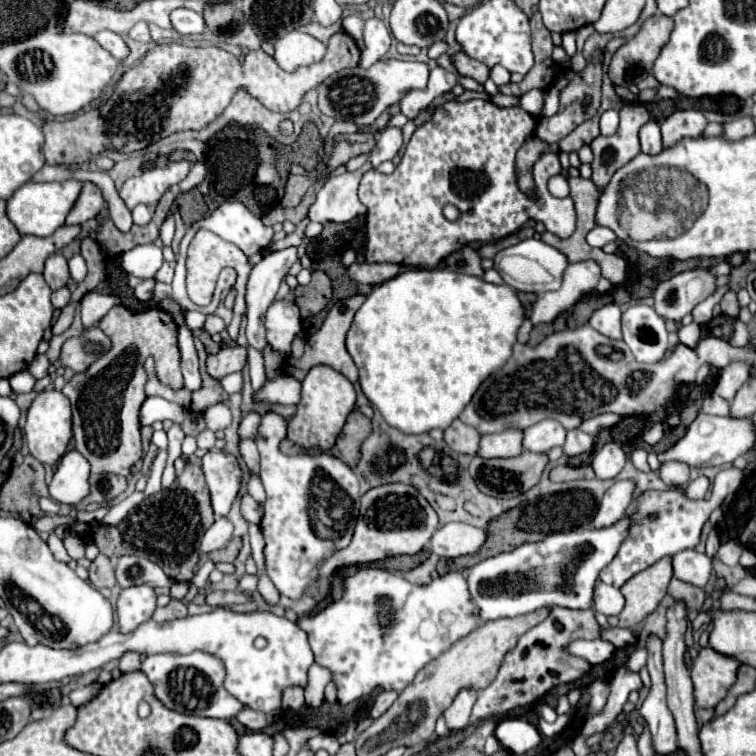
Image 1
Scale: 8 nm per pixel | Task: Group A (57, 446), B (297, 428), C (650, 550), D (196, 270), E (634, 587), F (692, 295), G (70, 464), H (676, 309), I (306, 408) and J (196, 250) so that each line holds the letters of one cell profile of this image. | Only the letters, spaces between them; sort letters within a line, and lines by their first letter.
A
B I
C
D J
E
F H
G

